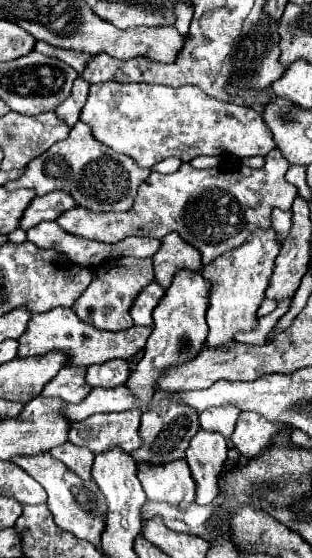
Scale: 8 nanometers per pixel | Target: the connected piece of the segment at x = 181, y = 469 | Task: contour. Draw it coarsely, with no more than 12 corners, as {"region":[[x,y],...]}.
{"region":[[185,459],[141,461],[149,501],[189,505],[195,481]]}

